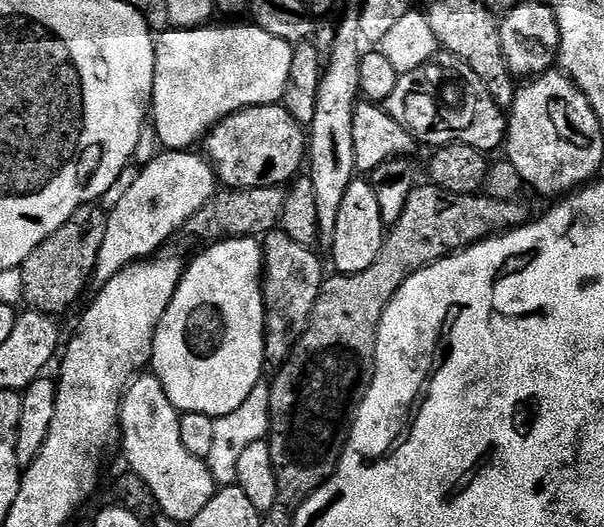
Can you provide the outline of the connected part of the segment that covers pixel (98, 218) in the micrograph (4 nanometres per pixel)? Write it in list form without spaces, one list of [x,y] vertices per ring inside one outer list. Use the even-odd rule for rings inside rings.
[[[86,204],[80,206],[31,256],[27,256],[24,266],[20,267],[25,285],[24,301],[34,310],[41,310],[45,314],[61,316],[64,310],[69,310],[85,294],[89,286],[89,278],[94,277],[99,250],[103,248],[103,234],[105,232],[106,211],[100,210],[100,205]]]

